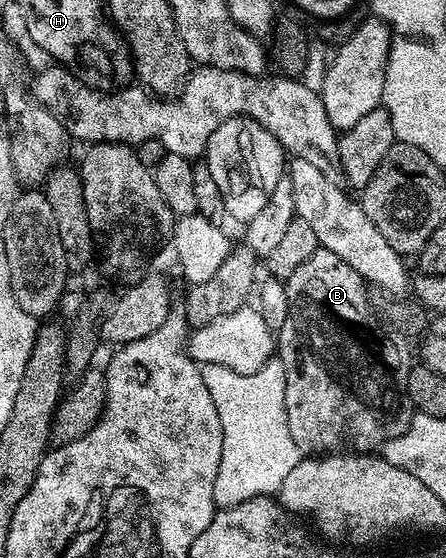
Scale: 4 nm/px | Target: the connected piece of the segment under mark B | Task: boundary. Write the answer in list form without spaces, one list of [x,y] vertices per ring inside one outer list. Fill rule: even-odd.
[[[325,249],[313,252],[297,272],[293,272],[287,279],[285,285],[288,294],[288,312],[290,322],[277,331],[277,358],[285,368],[285,416],[289,420],[289,436],[293,436],[293,444],[297,444],[300,455],[303,456],[326,456],[328,454],[369,454],[378,451],[389,440],[401,436],[409,428],[413,407],[409,396],[409,372],[413,365],[411,354],[402,346],[402,341],[393,337],[392,331],[382,324],[377,315],[371,309],[371,297],[368,283],[363,277],[341,256]]]

